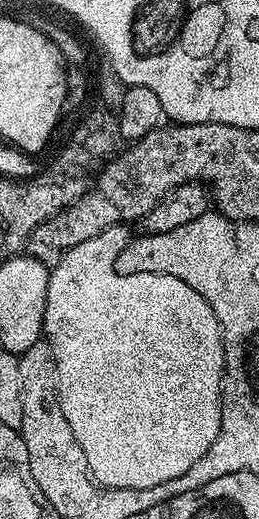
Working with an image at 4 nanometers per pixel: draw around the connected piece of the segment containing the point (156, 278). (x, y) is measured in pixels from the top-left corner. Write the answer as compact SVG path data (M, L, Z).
M121 225L102 229L98 237L90 237L90 241L82 241L82 245L74 245L65 251L57 263L49 270L49 288L46 289L43 338L52 351L56 362L56 392L62 405L62 413L66 413L66 421L70 421L70 433L82 445L82 453L86 453L88 470L91 478L101 487L125 487L126 489L146 489L154 485L162 485L162 481L170 481L174 477L182 477L182 473L192 470L194 461L202 457L214 445L220 432L220 406L216 404L216 383L224 386L224 331L220 328L218 317L214 317L214 309L184 279L175 279L169 275L140 273L136 275L119 275L116 263L120 259L122 249L130 242L129 228Z

